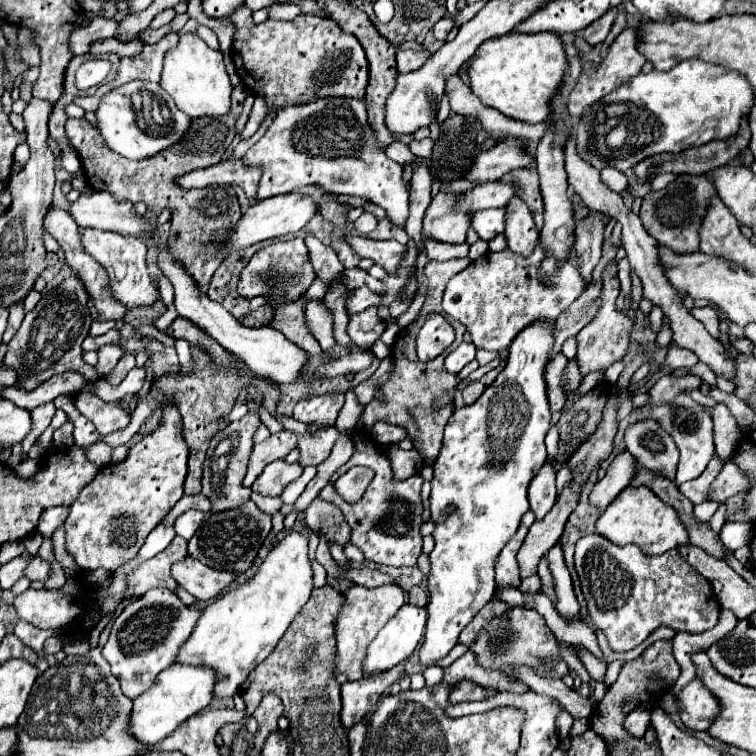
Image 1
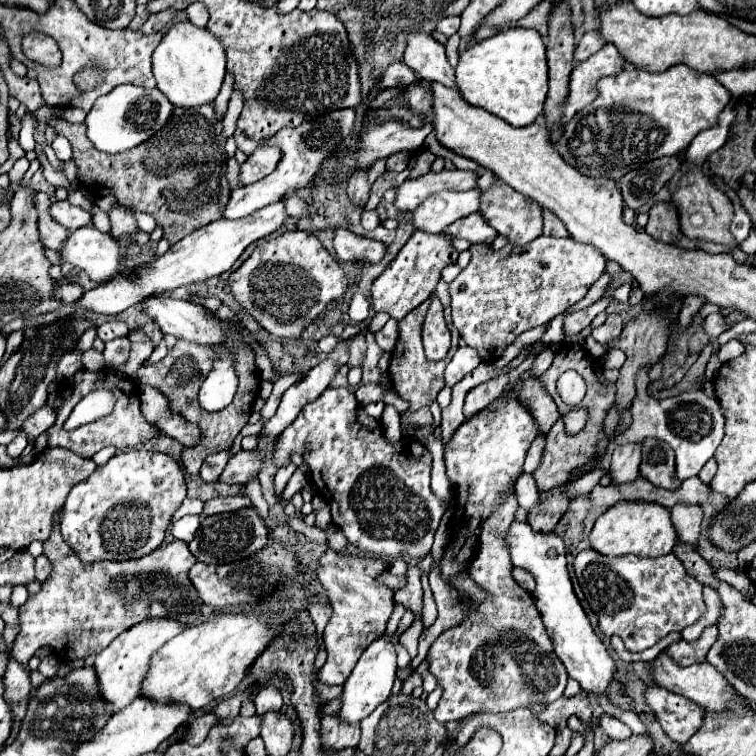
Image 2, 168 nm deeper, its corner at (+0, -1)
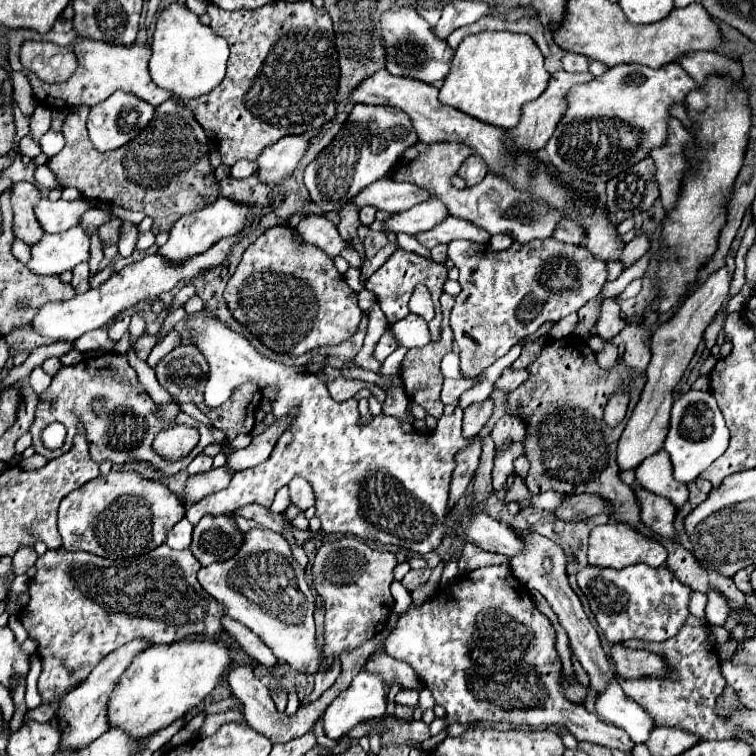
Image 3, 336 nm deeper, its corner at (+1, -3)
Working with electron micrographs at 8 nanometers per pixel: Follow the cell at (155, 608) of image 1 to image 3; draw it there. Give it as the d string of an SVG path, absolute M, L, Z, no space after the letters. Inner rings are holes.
M135 639L129 641L127 645L115 649L113 653L109 653L105 659L99 661L99 665L89 673L89 677L73 691L69 691L55 717L61 723L61 751L65 749L81 749L87 747L91 741L95 741L99 735L103 735L109 729L109 721L107 721L107 701L113 693L113 689L119 683L119 677L125 673L127 665L131 665L133 657L137 657L141 651L145 651L149 647L149 643L145 639ZM67 725L67 727L65 727Z

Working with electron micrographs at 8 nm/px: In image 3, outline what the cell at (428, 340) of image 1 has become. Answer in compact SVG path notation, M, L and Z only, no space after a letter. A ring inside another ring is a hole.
M397 249L389 259L387 263L377 269L365 283L365 287L369 291L375 293L379 305L381 305L381 311L385 313L385 317L389 319L389 323L393 325L395 321L403 319L407 313L409 313L409 299L411 299L411 293L415 291L417 285L425 285L429 291L431 291L431 297L435 301L435 317L433 321L429 323L429 331L431 331L431 341L439 341L439 329L441 329L441 313L439 313L439 295L443 293L443 281L447 279L447 267L441 265L441 263L435 263L431 259L425 259L417 253L409 253L405 249Z

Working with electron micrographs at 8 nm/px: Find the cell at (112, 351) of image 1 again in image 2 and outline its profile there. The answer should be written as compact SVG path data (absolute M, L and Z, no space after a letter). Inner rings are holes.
M90 349L90 351L82 353L82 365L90 371L100 371L104 367L104 357L102 357L102 353Z

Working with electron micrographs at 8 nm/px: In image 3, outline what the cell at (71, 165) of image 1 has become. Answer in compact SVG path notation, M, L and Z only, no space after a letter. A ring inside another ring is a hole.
M47 131L41 139L41 151L47 155L47 157L53 157L61 151L61 147L65 145L65 137L61 133L55 133L55 131Z

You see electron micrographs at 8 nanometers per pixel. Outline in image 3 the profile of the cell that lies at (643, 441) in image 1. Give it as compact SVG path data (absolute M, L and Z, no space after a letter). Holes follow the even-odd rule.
M661 449L661 453L653 453L651 457L647 457L647 461L643 461L635 469L635 475L637 483L643 485L643 489L669 499L675 507L683 507L689 499L687 485L673 479L671 459L667 457L665 449Z

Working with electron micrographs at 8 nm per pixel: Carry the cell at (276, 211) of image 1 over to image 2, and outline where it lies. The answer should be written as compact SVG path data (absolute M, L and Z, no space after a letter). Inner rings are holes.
M282 201L272 203L272 205L252 213L248 219L236 219L236 221L218 219L218 221L212 221L212 223L204 225L202 229L196 229L194 233L186 235L178 243L174 243L164 255L160 255L160 257L154 255L152 259L134 267L128 275L118 275L118 277L114 277L106 283L98 285L96 289L86 291L78 299L78 305L82 309L88 309L88 311L96 313L96 315L118 315L118 313L126 311L128 307L140 303L146 297L168 293L172 289L178 289L180 285L188 285L188 283L196 283L196 281L206 281L210 277L218 277L234 265L234 261L242 255L242 251L250 243L274 233L284 221L286 221L286 209L284 209Z

